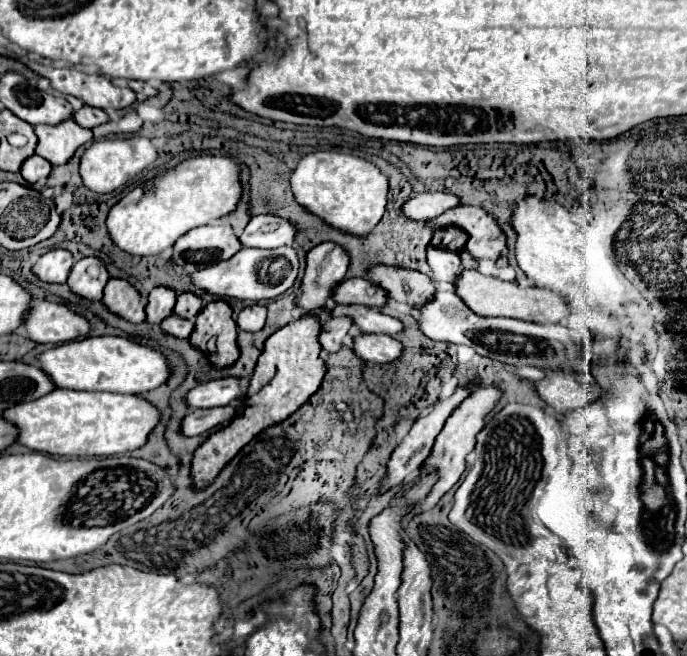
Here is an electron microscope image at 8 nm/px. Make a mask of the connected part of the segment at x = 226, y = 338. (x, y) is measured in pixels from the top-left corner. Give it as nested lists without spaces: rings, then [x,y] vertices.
[[[215,300],[209,302],[201,314],[197,314],[195,320],[195,330],[191,334],[191,344],[199,346],[201,350],[207,348],[207,342],[211,338],[215,338],[215,346],[217,346],[217,356],[209,358],[213,366],[223,368],[223,366],[231,366],[237,356],[239,356],[239,348],[235,344],[237,338],[237,324],[231,318],[233,310],[225,300]]]

